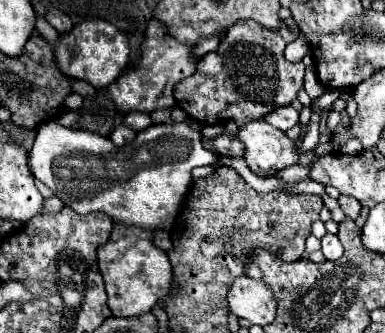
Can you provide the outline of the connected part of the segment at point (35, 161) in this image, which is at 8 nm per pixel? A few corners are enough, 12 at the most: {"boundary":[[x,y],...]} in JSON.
{"boundary":[[46,122],[28,166],[78,214],[168,230],[216,166],[186,122],[122,148]]}

